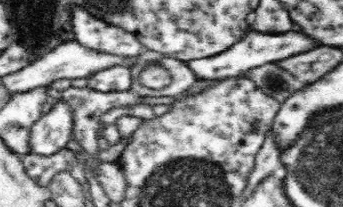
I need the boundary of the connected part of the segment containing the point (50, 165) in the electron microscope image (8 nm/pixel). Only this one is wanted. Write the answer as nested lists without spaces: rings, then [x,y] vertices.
[[[61,148],[50,155],[41,155],[39,152],[31,152],[26,156],[20,156],[24,171],[30,178],[34,178],[39,185],[48,184],[50,177],[59,170],[69,170],[71,174],[83,184],[83,190],[87,191],[89,182],[85,178],[85,167],[73,157],[68,148]]]

